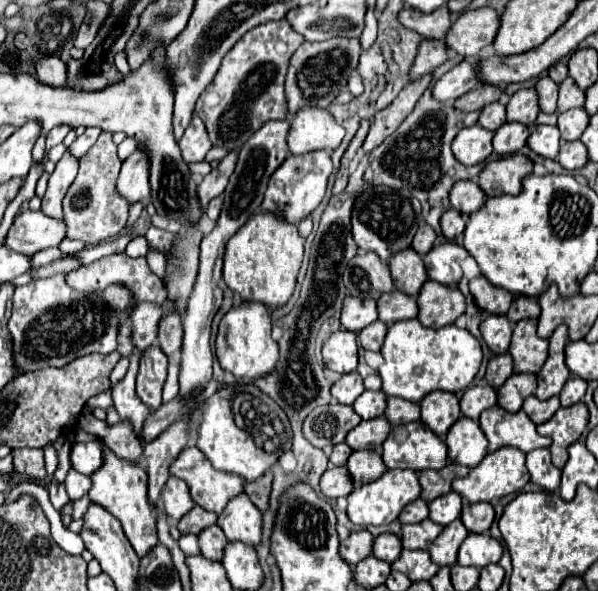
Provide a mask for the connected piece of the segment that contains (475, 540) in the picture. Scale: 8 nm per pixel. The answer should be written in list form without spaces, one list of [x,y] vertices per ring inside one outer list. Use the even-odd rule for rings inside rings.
[[[468,534],[458,550],[458,564],[460,566],[476,566],[484,568],[488,564],[496,564],[502,556],[502,544],[486,534]]]

